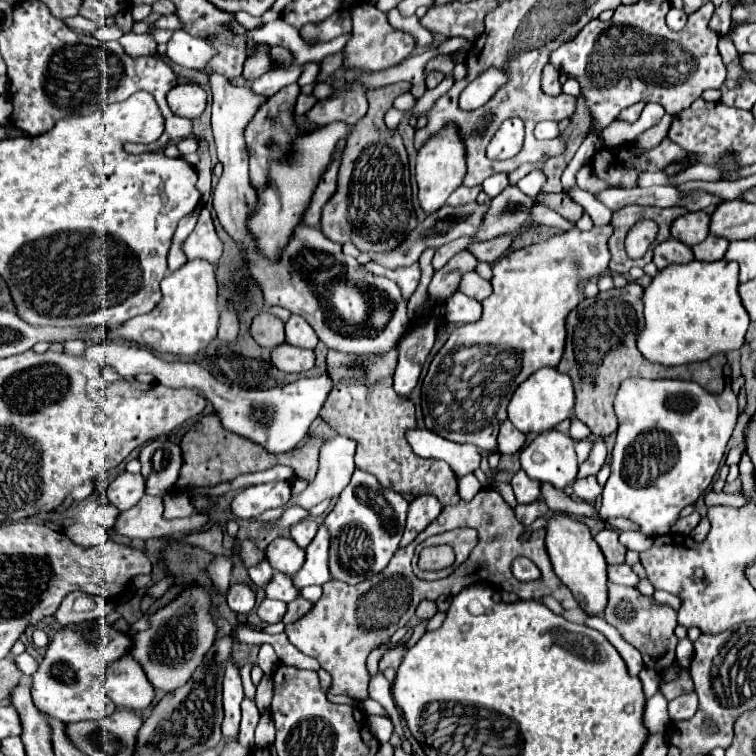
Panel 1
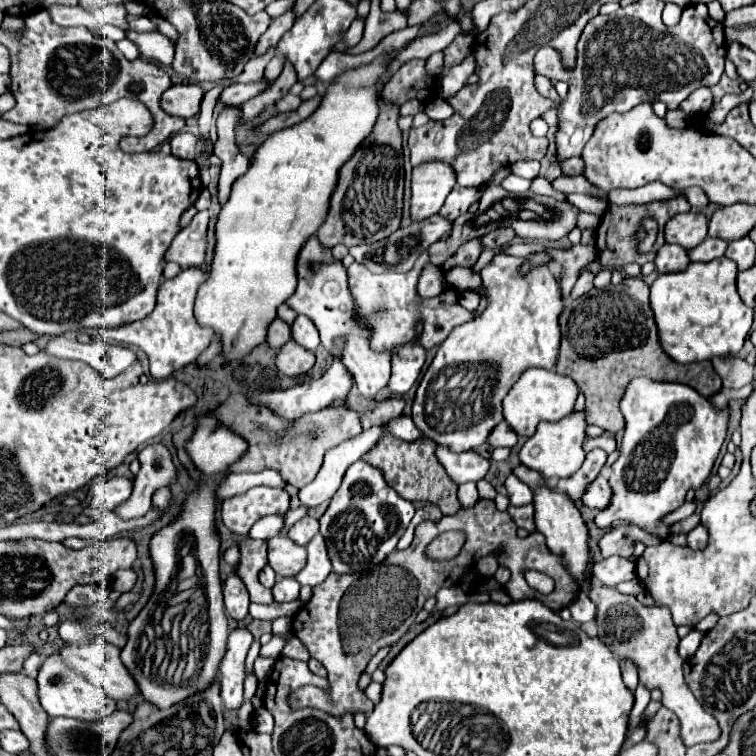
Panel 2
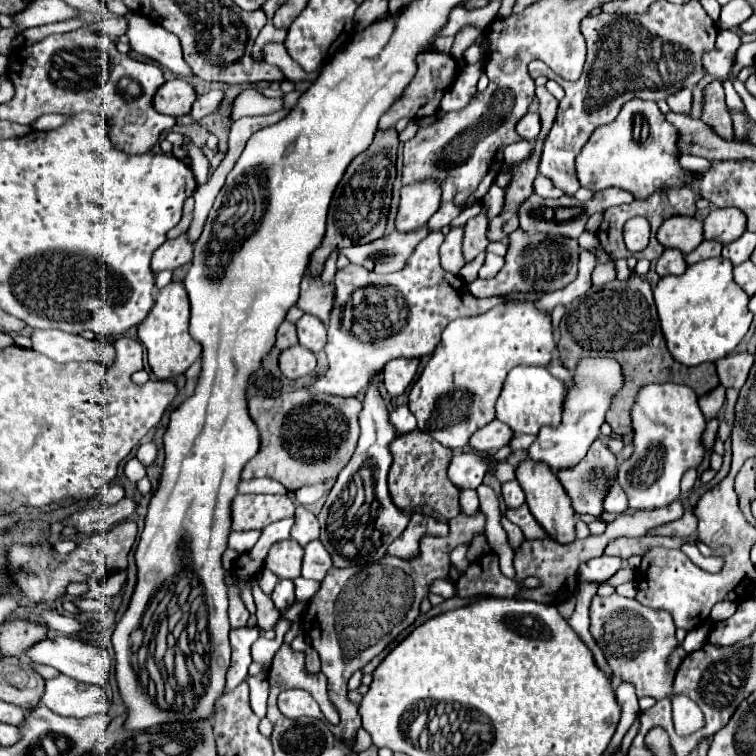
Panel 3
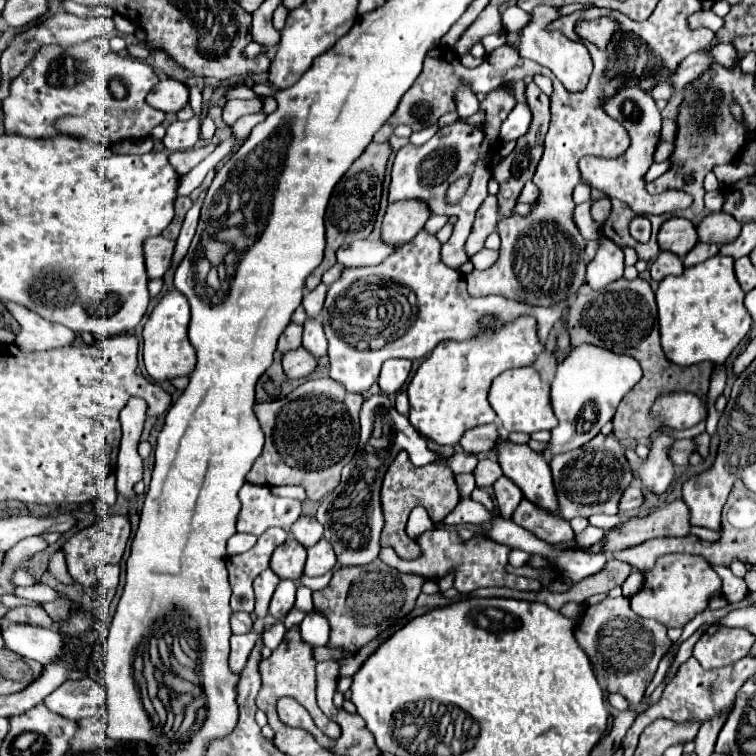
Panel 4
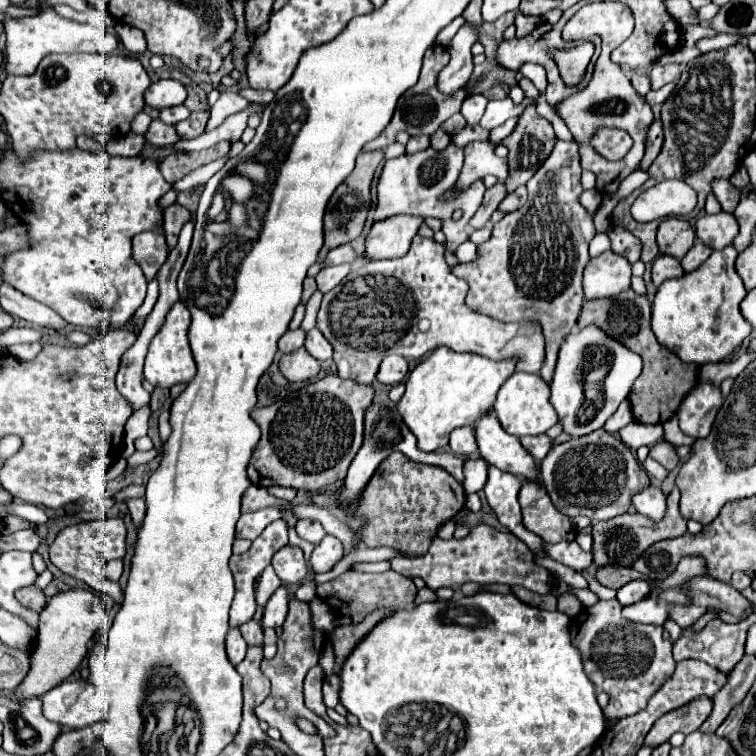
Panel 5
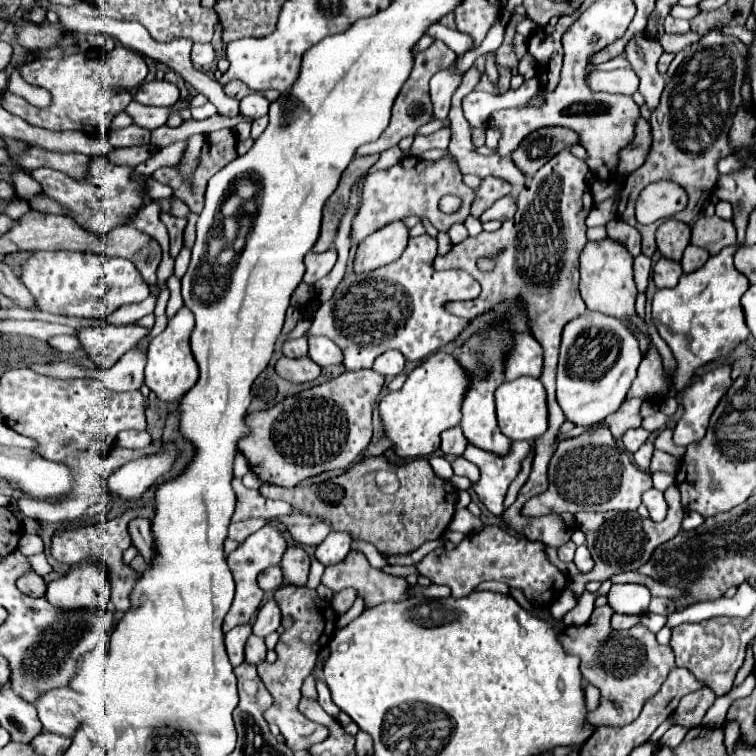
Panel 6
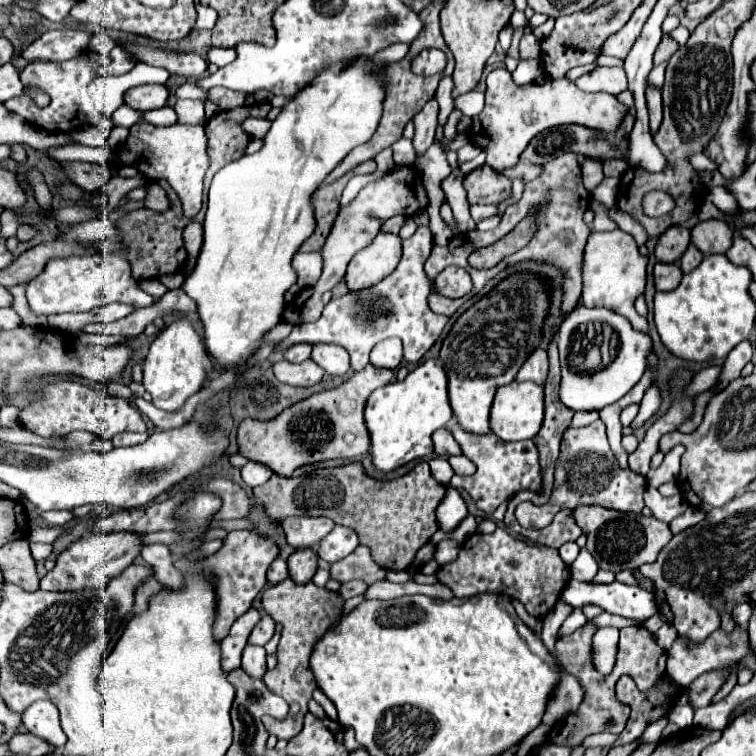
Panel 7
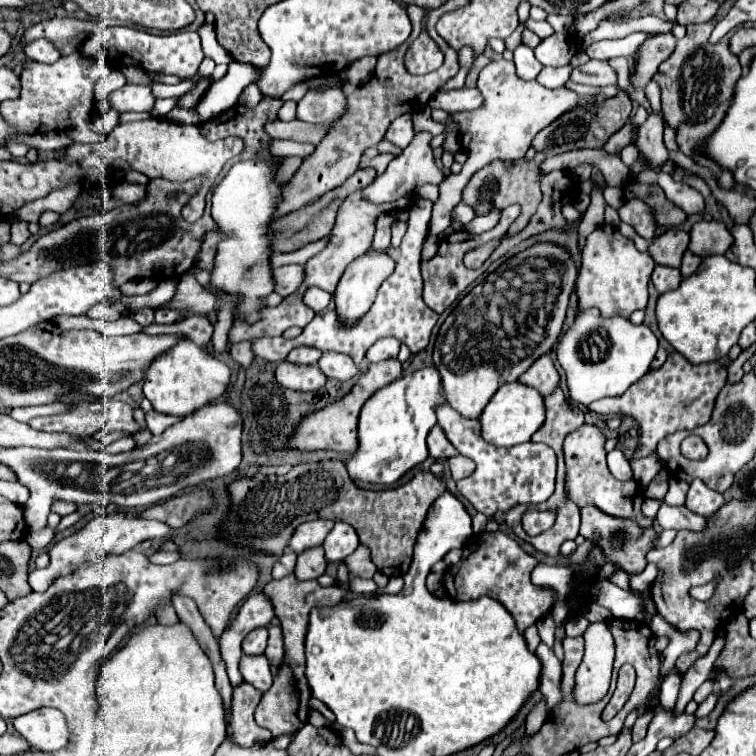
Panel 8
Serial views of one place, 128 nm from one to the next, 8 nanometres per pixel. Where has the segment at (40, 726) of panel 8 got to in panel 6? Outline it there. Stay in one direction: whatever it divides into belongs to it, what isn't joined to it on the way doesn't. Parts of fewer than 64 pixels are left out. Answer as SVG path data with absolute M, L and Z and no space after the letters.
M60 688L60 690L50 690L42 694L36 702L36 710L40 716L42 730L60 734L64 738L72 738L80 714L78 714L78 704L74 700L74 690L70 688Z

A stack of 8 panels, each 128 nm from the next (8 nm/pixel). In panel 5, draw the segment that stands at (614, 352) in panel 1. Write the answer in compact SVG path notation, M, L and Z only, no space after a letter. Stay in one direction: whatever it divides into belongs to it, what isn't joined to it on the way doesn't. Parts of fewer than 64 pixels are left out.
M628 290L628 292L622 292L616 298L608 298L608 300L594 300L594 302L586 300L582 306L582 314L578 318L578 326L582 328L588 324L600 326L608 336L616 338L618 342L628 346L632 352L640 354L640 358L644 360L642 374L634 382L632 394L628 398L636 420L644 422L644 424L662 424L668 418L672 418L674 412L678 410L682 398L696 386L698 366L684 364L680 358L676 358L676 354L672 354L668 348L664 348L656 340L656 336L650 328L650 304L648 304L646 296L638 296L634 290Z

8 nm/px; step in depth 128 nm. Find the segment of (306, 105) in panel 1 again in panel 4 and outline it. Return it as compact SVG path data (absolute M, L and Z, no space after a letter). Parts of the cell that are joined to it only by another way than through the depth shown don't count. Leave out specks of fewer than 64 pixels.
M254 98L254 100L228 100L222 110L222 120L226 124L234 124L240 116L250 114L250 112L260 112L260 110L262 110L262 102L258 98Z

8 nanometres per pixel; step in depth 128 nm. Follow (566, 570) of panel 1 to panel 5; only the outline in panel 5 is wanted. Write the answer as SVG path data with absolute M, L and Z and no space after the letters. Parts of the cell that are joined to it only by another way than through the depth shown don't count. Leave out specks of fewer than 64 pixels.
M492 412L482 414L474 422L474 434L478 452L488 464L512 472L522 480L540 476L532 456L522 448L516 436L510 436L502 430L498 418Z

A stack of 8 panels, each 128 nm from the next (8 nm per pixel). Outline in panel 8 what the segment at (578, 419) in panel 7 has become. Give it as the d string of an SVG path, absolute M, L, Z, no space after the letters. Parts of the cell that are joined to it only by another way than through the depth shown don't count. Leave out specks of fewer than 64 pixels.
M670 352L666 362L644 374L640 382L634 382L620 398L604 398L592 402L588 408L600 416L630 416L640 426L642 448L634 452L632 458L648 456L656 450L656 444L672 432L694 430L710 420L716 396L726 386L728 368L722 362L690 364L680 352Z

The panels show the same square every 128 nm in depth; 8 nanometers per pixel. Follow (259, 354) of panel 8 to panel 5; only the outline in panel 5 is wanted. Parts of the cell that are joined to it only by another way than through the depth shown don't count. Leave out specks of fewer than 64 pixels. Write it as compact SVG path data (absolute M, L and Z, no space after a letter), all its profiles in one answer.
M414 236L406 256L396 260L370 262L360 268L354 268L334 290L324 294L316 328L334 346L334 362L338 366L338 376L352 378L364 384L374 382L384 352L396 352L406 360L418 360L440 346L448 346L456 352L480 354L498 362L514 360L516 370L538 374L540 362L544 362L544 336L540 326L534 322L504 324L484 314L476 314L474 310L464 306L466 292L468 284L456 278L450 272L450 266L444 262L444 244L438 244L434 238Z

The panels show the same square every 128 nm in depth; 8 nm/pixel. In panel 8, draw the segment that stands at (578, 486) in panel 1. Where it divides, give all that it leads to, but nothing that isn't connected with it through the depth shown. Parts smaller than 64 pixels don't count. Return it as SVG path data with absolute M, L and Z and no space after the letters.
M662 504L656 520L662 528L672 528L672 530L692 530L692 532L700 532L704 530L704 526L708 526L708 518L692 514L686 506L680 508L672 508Z

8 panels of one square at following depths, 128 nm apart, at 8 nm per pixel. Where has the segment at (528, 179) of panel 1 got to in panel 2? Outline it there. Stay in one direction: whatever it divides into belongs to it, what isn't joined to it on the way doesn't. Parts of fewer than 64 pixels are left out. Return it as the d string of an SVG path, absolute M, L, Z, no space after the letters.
M510 174L506 179L503 180L501 186L508 192L522 192L522 190L528 190L530 180L524 180L524 178Z

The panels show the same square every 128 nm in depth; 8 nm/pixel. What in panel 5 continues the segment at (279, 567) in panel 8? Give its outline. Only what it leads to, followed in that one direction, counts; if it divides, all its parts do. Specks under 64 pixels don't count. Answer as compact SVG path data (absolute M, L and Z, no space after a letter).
M268 566L268 568L262 572L260 580L258 580L258 588L256 588L256 602L258 602L258 606L264 608L264 604L268 602L268 598L270 598L280 586L282 586L282 580L276 576L274 568Z

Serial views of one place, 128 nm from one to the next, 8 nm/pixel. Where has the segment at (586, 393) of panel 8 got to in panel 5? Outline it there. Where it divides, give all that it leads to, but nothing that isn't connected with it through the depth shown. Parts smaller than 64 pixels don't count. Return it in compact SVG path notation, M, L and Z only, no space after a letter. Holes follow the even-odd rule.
M596 326L574 328L572 334L568 334L568 338L564 338L564 344L560 346L554 380L550 384L552 388L550 402L558 412L564 432L578 438L594 432L596 428L602 428L606 420L616 412L618 404L624 398L628 398L634 380L640 376L640 370L642 370L642 358L636 352L626 350L626 346L616 342L614 338L608 338L604 330ZM592 360L596 368L604 368L604 378L600 382L596 400L586 398L586 374L588 374L588 364Z

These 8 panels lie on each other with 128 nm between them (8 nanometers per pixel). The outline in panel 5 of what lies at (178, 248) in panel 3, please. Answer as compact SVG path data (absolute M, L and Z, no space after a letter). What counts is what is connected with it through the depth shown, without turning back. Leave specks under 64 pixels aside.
M154 232L136 234L132 238L132 258L144 270L146 280L152 280L168 258L168 246L164 236L158 236Z

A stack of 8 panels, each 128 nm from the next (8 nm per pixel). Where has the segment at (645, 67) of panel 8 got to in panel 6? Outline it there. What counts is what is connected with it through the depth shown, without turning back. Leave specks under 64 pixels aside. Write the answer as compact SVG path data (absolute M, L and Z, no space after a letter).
M688 32L688 34L682 34L682 36L674 36L674 34L664 34L660 38L660 46L664 48L664 52L672 52L676 54L678 50L682 50L684 46L690 46L692 42L696 42L700 36L696 32Z

